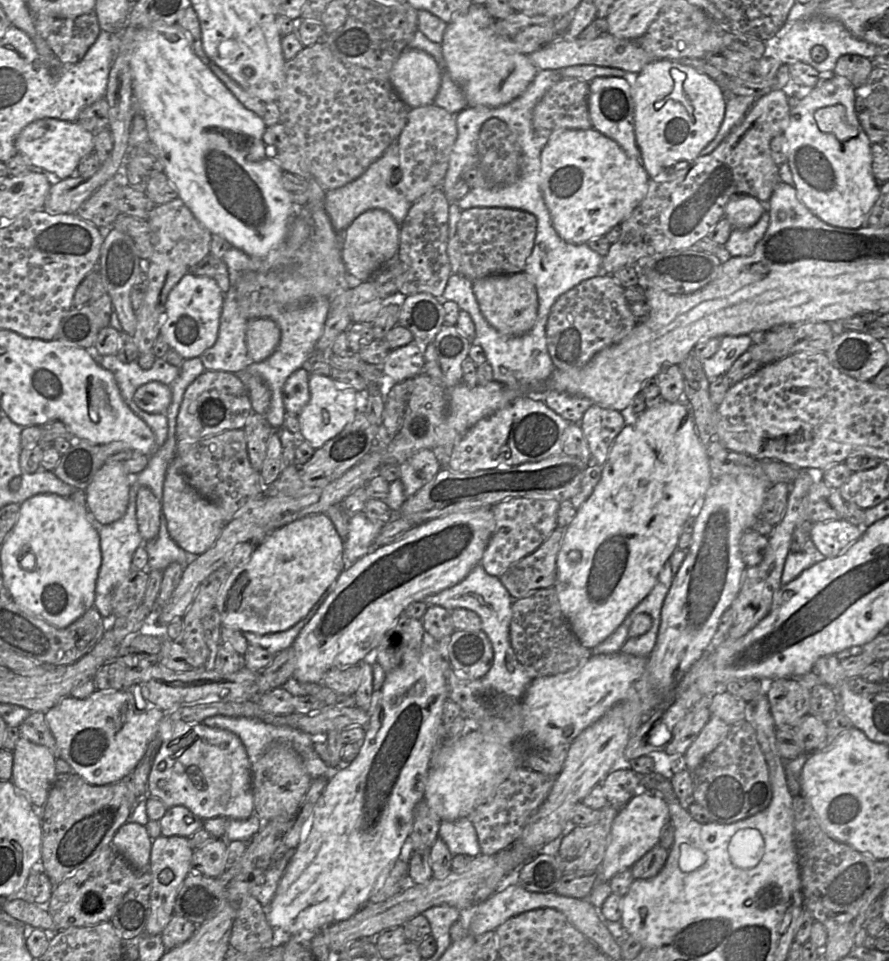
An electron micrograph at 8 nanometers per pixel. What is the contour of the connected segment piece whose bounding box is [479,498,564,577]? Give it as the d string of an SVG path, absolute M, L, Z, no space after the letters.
M513 498L493 506L495 530L479 564L489 575L501 576L510 565L534 552L558 527L557 513L562 504L554 499Z

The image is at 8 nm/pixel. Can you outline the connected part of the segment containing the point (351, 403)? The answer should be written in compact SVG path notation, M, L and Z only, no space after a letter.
M310 375L310 400L298 415L300 437L314 449L322 447L338 435L359 411L359 393L350 386L341 386L328 376Z

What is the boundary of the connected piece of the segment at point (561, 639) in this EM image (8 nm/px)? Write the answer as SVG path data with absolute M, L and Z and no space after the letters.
M554 587L538 589L513 600L509 636L518 661L532 678L566 673L592 656L591 650L584 647L571 630Z

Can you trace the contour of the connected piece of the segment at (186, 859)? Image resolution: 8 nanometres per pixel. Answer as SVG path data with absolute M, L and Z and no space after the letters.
M163 836L152 840L149 870L152 875L149 915L144 934L161 935L174 914L174 906L179 890L191 872L194 849L188 837Z

